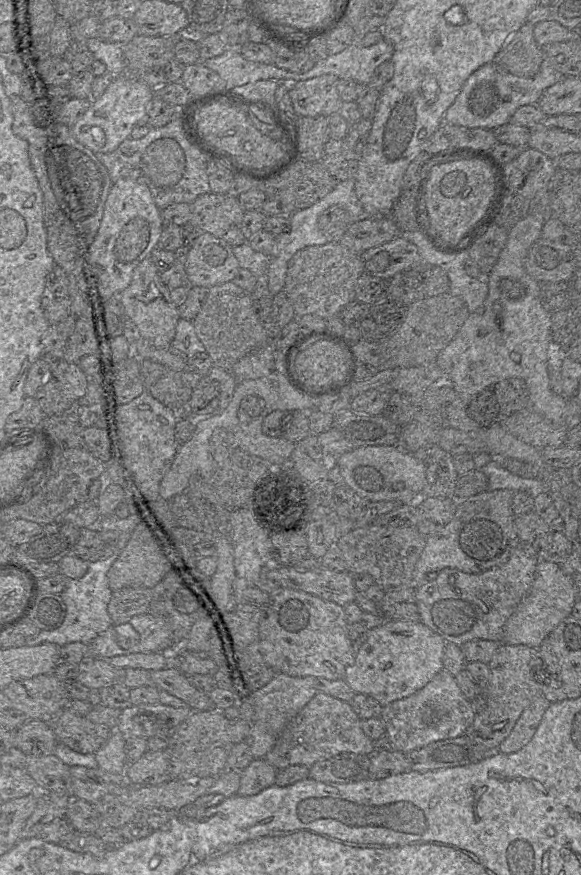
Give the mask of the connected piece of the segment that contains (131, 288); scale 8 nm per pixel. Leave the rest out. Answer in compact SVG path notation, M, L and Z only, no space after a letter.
M150 257L134 269L131 283L119 294L119 300L139 337L157 348L171 348L180 319L179 308L171 300L170 290L161 281L160 273Z

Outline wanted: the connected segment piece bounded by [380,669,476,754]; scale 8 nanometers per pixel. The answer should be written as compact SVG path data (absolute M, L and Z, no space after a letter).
M443 669L424 688L385 706L380 719L393 750L406 754L436 741L463 736L473 724L475 715L456 678Z

